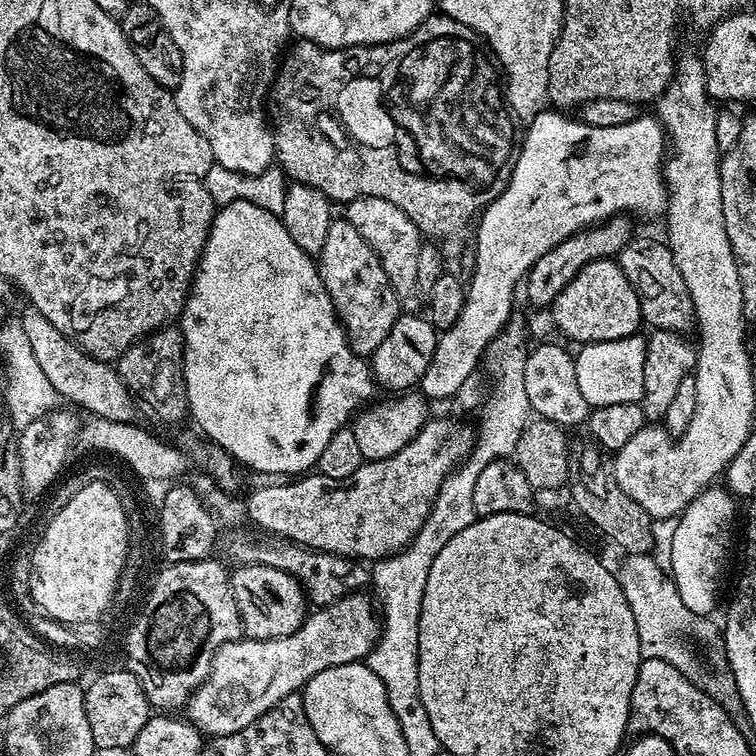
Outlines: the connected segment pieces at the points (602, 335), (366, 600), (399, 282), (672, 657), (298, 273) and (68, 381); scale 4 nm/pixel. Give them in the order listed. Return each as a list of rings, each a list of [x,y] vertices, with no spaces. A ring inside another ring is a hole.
[[[615,259],[595,260],[580,269],[574,279],[556,295],[555,302],[550,306],[552,320],[556,328],[568,340],[577,340],[577,345],[597,344],[607,340],[621,340],[627,336],[637,335],[636,328],[642,324],[640,300],[634,286],[626,278]]]
[[[367,591],[351,592],[349,596],[343,596],[333,604],[317,607],[305,619],[304,624],[286,638],[274,638],[273,640],[249,640],[241,638],[231,640],[223,644],[212,655],[212,669],[199,688],[193,691],[186,701],[186,718],[205,737],[215,738],[234,734],[242,730],[242,726],[250,726],[254,718],[266,714],[266,710],[273,708],[278,701],[287,696],[299,693],[305,684],[314,678],[314,674],[322,674],[322,670],[354,664],[363,661],[374,650],[374,646],[380,640],[382,627],[381,617],[372,609],[372,600],[367,596]]]
[[[360,196],[356,200],[347,201],[346,219],[352,223],[354,230],[366,238],[366,242],[378,254],[382,262],[382,270],[386,270],[386,278],[390,278],[390,286],[394,286],[394,294],[401,305],[408,310],[421,307],[422,300],[418,295],[418,254],[422,245],[422,237],[418,226],[394,202],[386,202],[386,198]]]
[[[626,554],[620,566],[616,568],[616,580],[622,587],[622,594],[625,594],[627,605],[630,606],[631,614],[634,616],[634,624],[638,631],[638,642],[640,655],[643,659],[657,658],[658,661],[669,662],[676,670],[682,673],[683,676],[688,677],[694,684],[698,684],[702,691],[708,693],[713,700],[716,700],[727,710],[728,715],[738,726],[748,724],[748,716],[744,712],[744,703],[738,694],[738,686],[736,679],[733,678],[732,672],[727,668],[728,657],[724,655],[722,647],[722,632],[712,618],[708,616],[699,616],[688,610],[685,602],[683,602],[681,595],[677,592],[677,586],[673,583],[671,577],[668,577],[667,571],[659,568],[655,557],[650,554],[646,555],[630,555]],[[686,636],[693,636],[696,640],[701,640],[706,647],[712,651],[712,664],[714,669],[710,670],[694,653],[691,652],[689,646],[686,644],[684,638]]]
[[[230,202],[223,205],[217,211],[216,215],[212,218],[212,225],[208,231],[208,237],[206,238],[206,247],[202,250],[200,255],[200,263],[196,265],[196,274],[192,277],[192,286],[188,294],[188,300],[184,303],[184,310],[182,313],[182,331],[184,334],[184,381],[186,382],[186,394],[188,395],[188,411],[191,419],[196,419],[196,424],[213,440],[217,449],[222,449],[233,461],[245,464],[248,468],[253,468],[256,472],[292,472],[295,468],[304,468],[300,470],[312,470],[319,465],[320,452],[326,450],[326,442],[330,442],[330,438],[334,438],[337,428],[345,427],[373,399],[372,394],[368,391],[368,380],[373,379],[372,369],[369,361],[363,356],[357,356],[355,350],[348,345],[348,339],[344,333],[344,328],[340,324],[340,319],[336,317],[336,311],[334,310],[334,302],[330,302],[330,294],[326,294],[326,286],[322,282],[320,277],[320,269],[317,267],[317,261],[313,257],[308,256],[303,252],[302,248],[297,245],[292,238],[287,234],[287,228],[284,225],[281,217],[274,213],[264,212],[262,206],[254,206],[254,202]]]
[[[25,305],[24,308],[20,321],[26,331],[26,338],[33,347],[34,358],[37,359],[42,374],[49,379],[54,390],[65,401],[70,400],[88,410],[89,415],[106,418],[107,421],[129,423],[135,417],[136,404],[115,367],[109,361],[93,358],[91,353],[78,347],[32,305]]]

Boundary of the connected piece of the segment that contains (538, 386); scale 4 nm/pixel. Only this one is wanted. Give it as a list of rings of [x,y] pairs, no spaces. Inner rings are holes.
[[[540,344],[529,351],[524,367],[526,374],[526,398],[532,412],[539,419],[549,420],[565,430],[572,430],[575,424],[582,425],[589,419],[590,406],[578,390],[578,374],[573,353],[556,344]]]

